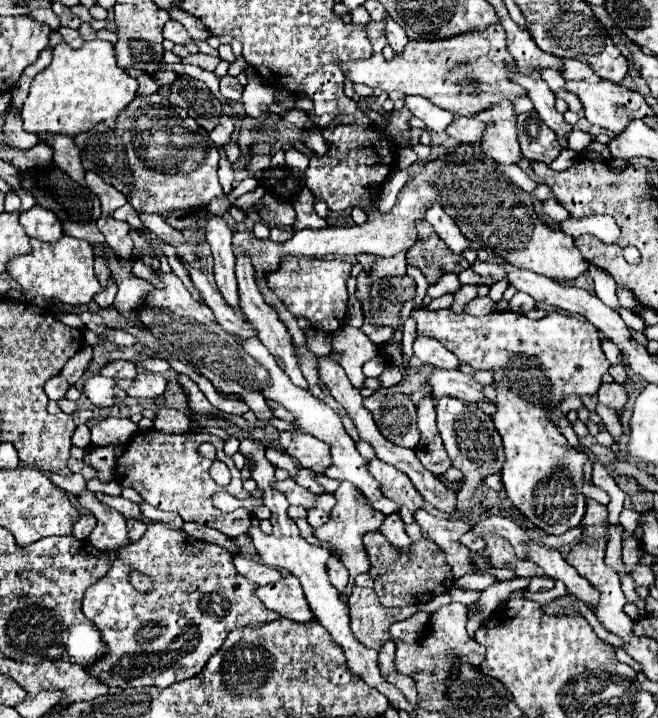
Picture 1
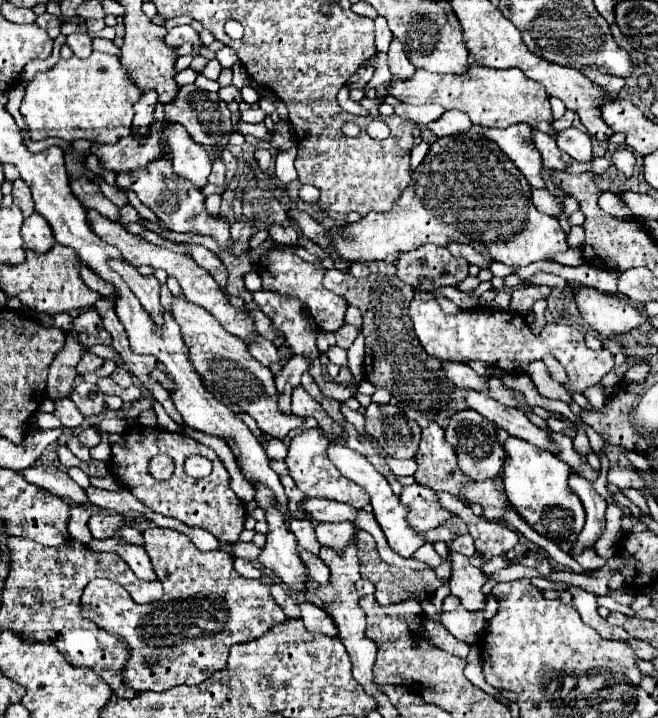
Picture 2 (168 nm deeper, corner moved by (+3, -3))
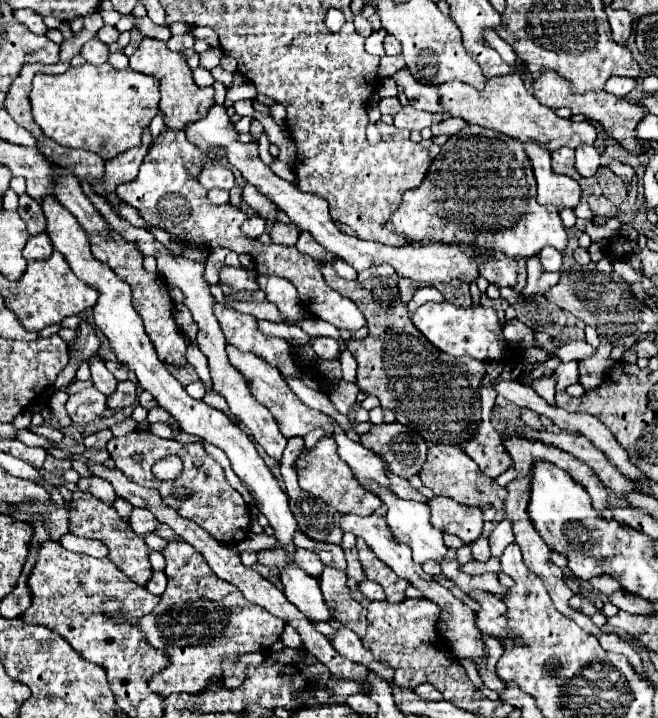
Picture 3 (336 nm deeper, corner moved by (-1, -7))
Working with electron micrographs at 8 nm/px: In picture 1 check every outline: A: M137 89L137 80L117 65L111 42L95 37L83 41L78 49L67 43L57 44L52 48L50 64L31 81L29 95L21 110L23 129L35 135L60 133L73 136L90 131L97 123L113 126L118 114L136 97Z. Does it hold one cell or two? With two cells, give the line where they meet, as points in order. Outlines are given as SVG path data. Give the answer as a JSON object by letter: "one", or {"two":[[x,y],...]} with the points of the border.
{"A":"one"}

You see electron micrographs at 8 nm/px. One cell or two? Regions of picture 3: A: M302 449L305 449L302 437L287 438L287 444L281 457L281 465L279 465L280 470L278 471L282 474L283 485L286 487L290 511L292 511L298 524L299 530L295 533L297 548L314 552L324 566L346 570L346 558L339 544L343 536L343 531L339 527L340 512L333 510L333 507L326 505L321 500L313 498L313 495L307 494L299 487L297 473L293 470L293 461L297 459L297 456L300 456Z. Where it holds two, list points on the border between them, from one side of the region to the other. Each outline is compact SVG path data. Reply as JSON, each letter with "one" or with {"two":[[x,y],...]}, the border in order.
{"A":{"two":[[298,530],[301,530],[309,538],[338,544]]}}

